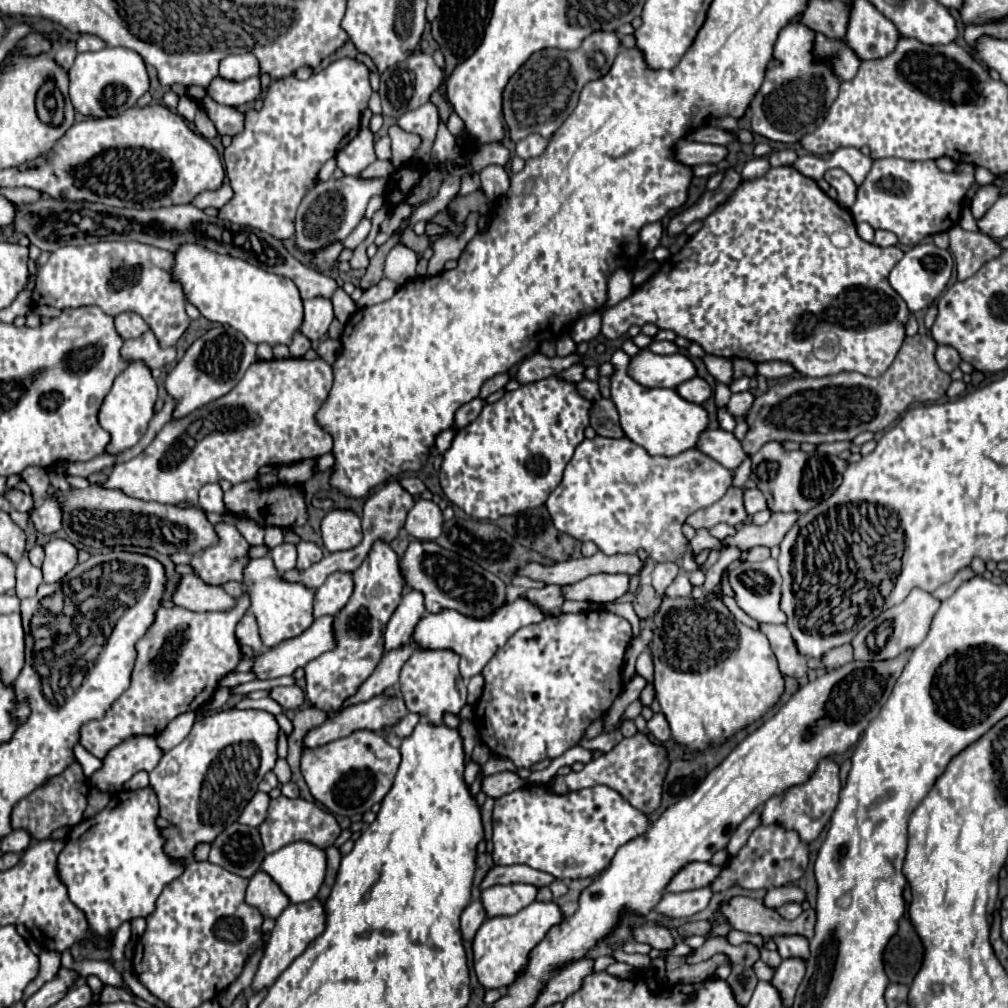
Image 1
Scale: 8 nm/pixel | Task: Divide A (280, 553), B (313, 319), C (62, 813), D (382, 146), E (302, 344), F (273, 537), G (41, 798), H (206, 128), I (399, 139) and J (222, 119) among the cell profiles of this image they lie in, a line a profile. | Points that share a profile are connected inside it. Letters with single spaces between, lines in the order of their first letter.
A
B
C G
D
E
F
H
I
J

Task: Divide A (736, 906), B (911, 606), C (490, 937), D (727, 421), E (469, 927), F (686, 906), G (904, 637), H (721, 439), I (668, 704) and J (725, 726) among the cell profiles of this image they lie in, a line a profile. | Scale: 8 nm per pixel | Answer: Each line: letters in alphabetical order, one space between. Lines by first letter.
A
B G
C
D
E
F
H
I J

